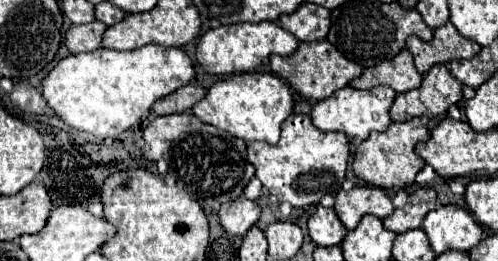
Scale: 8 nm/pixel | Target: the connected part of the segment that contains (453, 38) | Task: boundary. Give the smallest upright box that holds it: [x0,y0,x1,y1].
[407,23,481,75]

